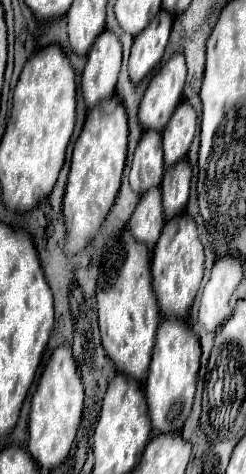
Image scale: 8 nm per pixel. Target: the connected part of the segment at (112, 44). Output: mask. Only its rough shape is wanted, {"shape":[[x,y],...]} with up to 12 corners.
{"shape":[[104,30],[82,74],[88,110],[114,96],[122,44]]}

